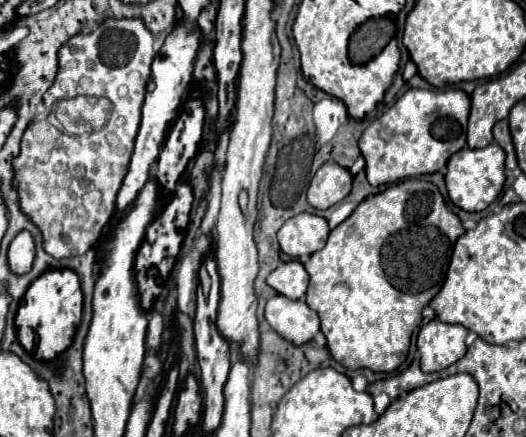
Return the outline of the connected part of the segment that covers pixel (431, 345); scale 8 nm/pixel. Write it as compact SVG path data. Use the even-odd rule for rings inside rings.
M439 319L423 325L417 337L421 369L425 373L433 373L459 361L467 351L465 337L467 329L463 325L449 325Z

